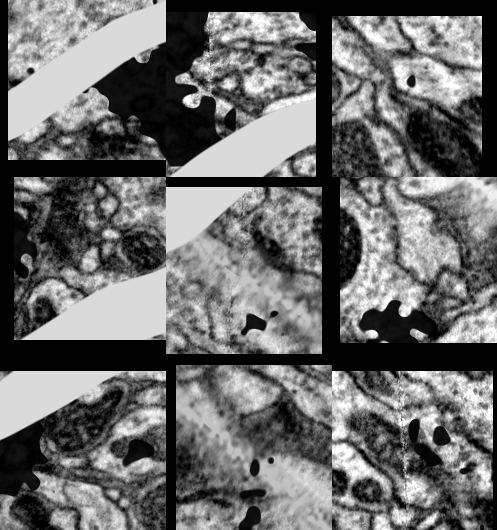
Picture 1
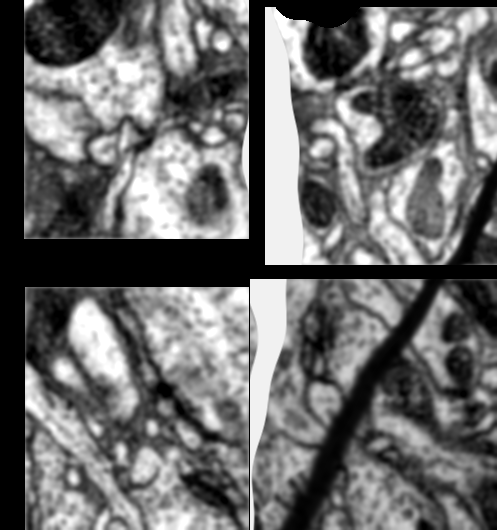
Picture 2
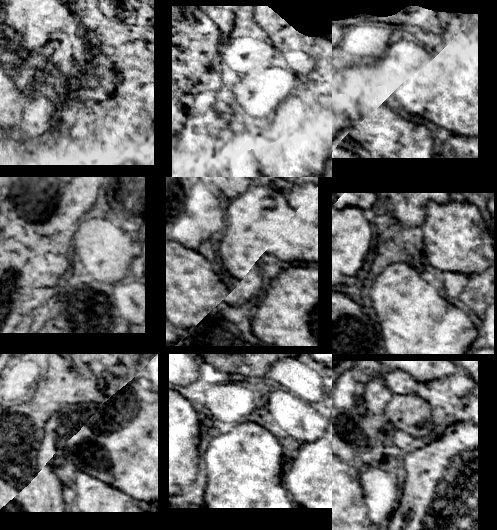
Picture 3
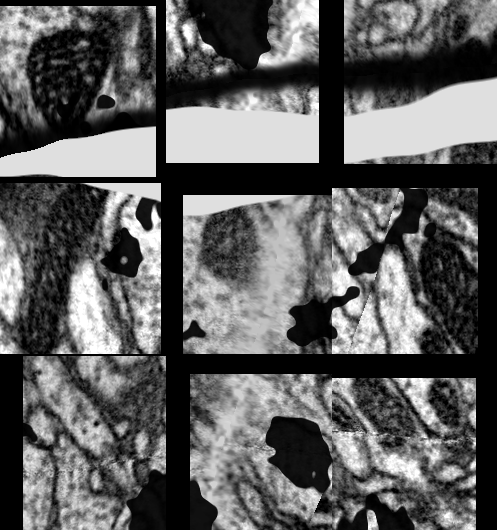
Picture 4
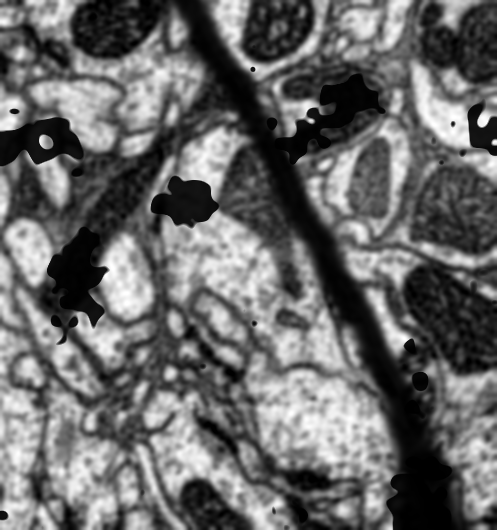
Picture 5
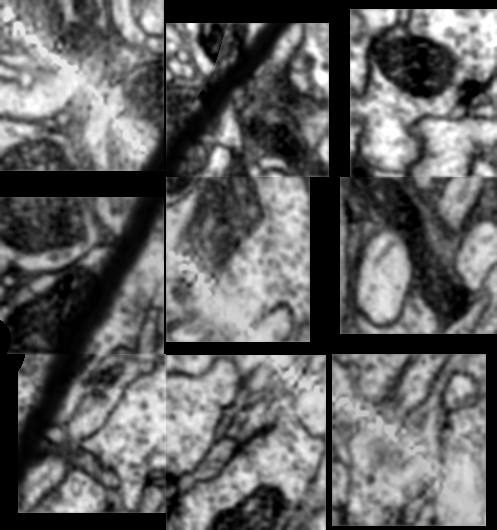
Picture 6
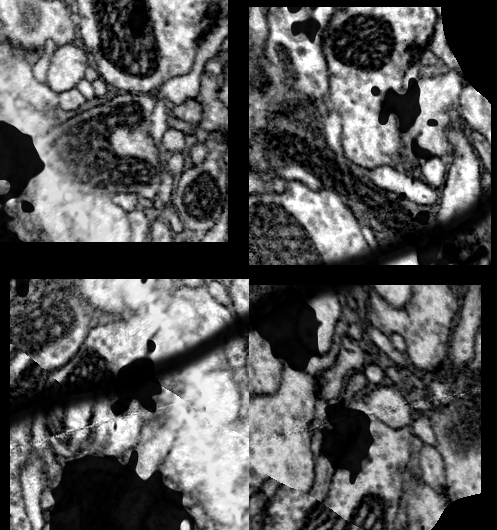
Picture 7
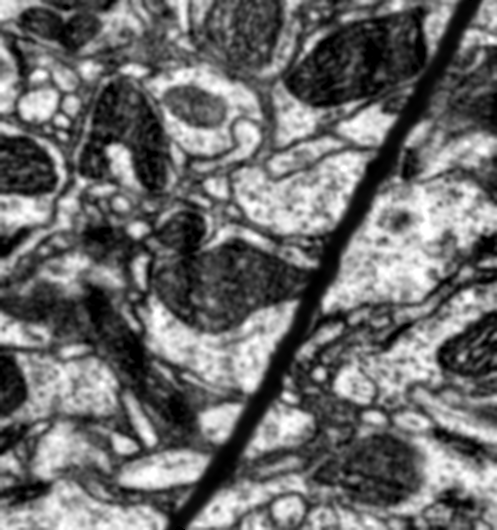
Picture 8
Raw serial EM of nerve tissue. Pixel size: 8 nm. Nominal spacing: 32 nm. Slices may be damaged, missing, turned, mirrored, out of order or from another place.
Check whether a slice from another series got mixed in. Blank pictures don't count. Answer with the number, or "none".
3

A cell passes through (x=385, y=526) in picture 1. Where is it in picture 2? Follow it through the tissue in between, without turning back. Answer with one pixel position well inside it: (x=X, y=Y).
(x=491, y=375)

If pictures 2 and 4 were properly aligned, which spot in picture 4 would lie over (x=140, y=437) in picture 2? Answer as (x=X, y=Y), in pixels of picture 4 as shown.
(x=160, y=427)

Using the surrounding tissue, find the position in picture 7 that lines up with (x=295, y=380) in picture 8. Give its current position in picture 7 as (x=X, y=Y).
(x=379, y=348)

